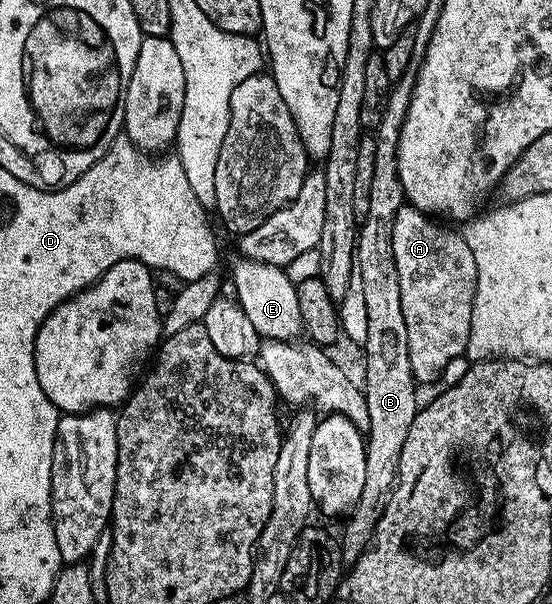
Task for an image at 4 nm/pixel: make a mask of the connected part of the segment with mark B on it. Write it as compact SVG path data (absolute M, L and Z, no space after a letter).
M405 81L398 82L388 94L383 121L379 121L373 135L375 169L371 176L371 198L367 201L367 213L360 220L357 233L355 275L359 280L359 287L361 283L360 306L367 309L367 339L363 344L363 390L367 401L369 429L365 440L367 473L363 480L363 493L359 493L359 501L344 520L345 532L339 535L341 562L345 565L356 563L369 546L369 540L373 538L376 523L381 520L385 503L393 492L393 483L399 469L399 453L403 453L403 441L407 441L411 421L415 421L419 410L419 384L411 373L411 357L407 357L407 325L403 321L403 309L399 301L399 269L395 269L393 252L395 213L399 213L399 209L407 203L397 172L397 146L401 140L403 121L407 117L410 94L410 84Z

